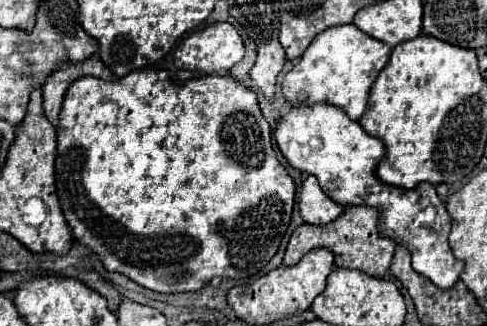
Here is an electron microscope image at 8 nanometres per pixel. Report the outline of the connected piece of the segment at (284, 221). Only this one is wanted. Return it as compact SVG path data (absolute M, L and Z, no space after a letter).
M141 68L117 80L83 76L69 86L63 98L63 108L61 108L59 126L57 126L55 186L57 186L61 210L67 218L67 224L73 230L73 236L83 246L93 250L109 272L125 274L133 282L163 294L199 290L205 282L209 282L215 276L249 278L257 274L277 252L279 242L291 220L293 198L295 198L293 178L287 174L287 170L281 166L281 162L273 152L271 128L259 110L257 94L253 90L241 86L231 76L211 74L203 78L179 80L171 70L161 70L161 68Z

